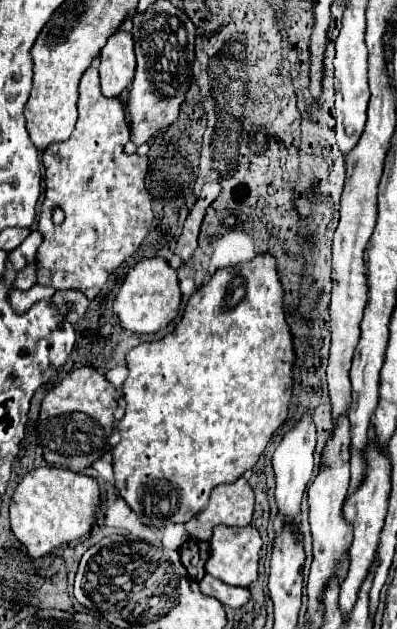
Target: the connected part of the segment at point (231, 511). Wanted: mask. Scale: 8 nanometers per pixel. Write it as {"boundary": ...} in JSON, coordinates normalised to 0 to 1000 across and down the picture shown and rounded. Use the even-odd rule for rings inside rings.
{"boundary":[[[599,760],[589,769],[559,769],[534,779],[519,811],[469,830],[469,846],[499,859],[529,859],[534,839],[549,833],[625,836],[635,814],[640,782],[615,760]]]}

